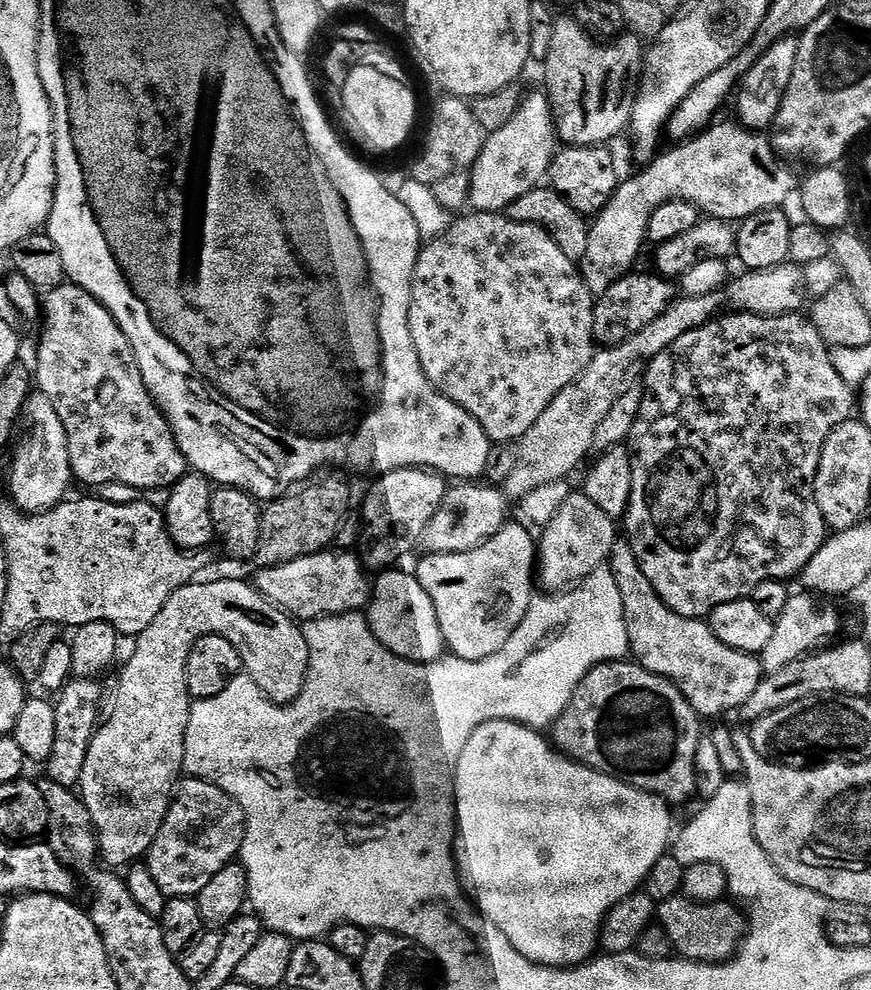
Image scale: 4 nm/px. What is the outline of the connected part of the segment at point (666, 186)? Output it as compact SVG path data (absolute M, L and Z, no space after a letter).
M713 123L698 136L677 143L672 149L661 151L651 164L641 167L637 176L621 179L616 192L610 198L606 207L591 221L588 229L590 246L586 246L586 254L578 262L578 267L584 274L584 280L592 293L599 294L614 282L629 275L637 267L636 259L640 251L646 248L650 214L671 200L685 200L695 204L701 213L714 220L739 222L758 214L762 210L770 210L787 205L787 200L793 199L798 188L798 176L787 168L785 161L778 155L773 141L767 140L767 135L751 131L739 123Z

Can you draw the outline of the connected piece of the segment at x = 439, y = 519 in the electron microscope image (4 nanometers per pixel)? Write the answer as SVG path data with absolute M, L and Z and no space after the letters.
M456 482L449 487L446 498L434 514L426 533L426 544L438 554L462 554L482 546L498 530L509 523L508 496L500 488L487 488L484 482Z

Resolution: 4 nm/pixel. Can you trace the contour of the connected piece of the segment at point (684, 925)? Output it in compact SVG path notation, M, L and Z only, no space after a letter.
M681 894L659 901L656 920L664 927L673 949L683 959L698 964L723 964L736 955L746 935L745 913L740 913L735 903L728 903L699 904Z

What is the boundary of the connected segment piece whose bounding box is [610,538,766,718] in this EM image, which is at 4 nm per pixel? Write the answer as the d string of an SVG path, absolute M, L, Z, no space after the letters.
M626 538L617 539L610 567L614 582L618 582L618 594L622 594L628 647L635 663L670 681L701 718L724 716L735 708L736 711L743 709L746 698L758 690L758 682L766 675L759 659L753 653L726 646L726 642L712 633L711 623L680 616L667 608L646 578L632 544Z

